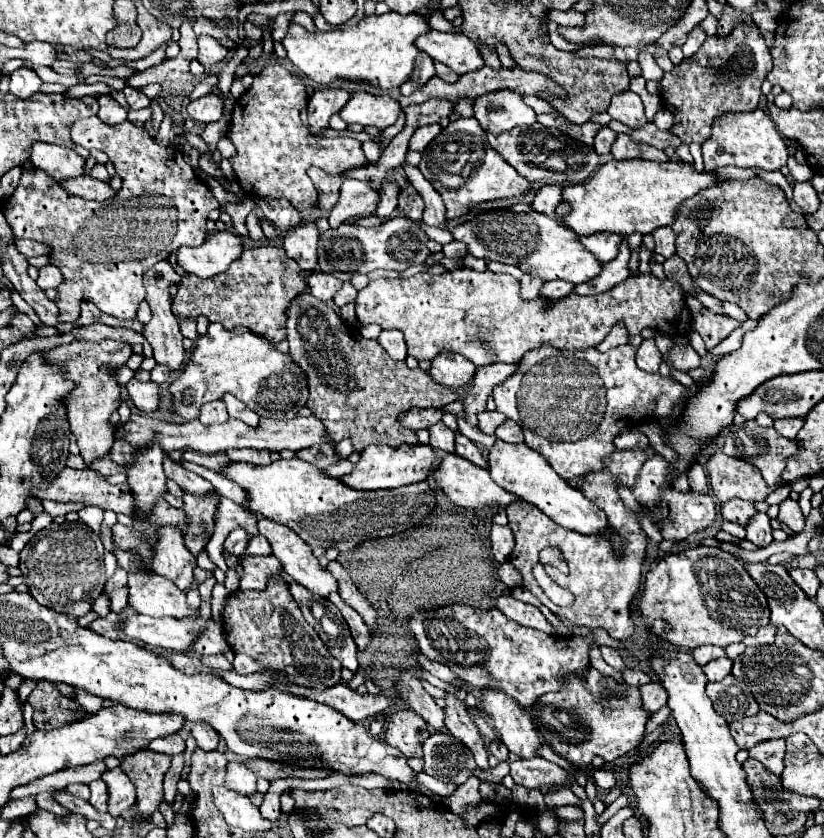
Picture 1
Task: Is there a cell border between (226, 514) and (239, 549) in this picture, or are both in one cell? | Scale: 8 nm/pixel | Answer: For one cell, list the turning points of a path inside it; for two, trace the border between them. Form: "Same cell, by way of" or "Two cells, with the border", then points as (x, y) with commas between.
Two cells, with the border (225, 555), (223, 555), (223, 543), (231, 531), (234, 531), (236, 528), (243, 528), (250, 537)

